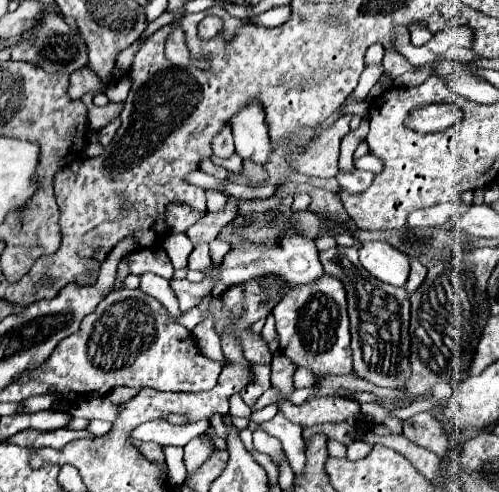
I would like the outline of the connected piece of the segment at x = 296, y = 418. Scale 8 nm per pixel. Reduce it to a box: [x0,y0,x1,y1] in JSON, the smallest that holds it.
[277,397,361,427]

